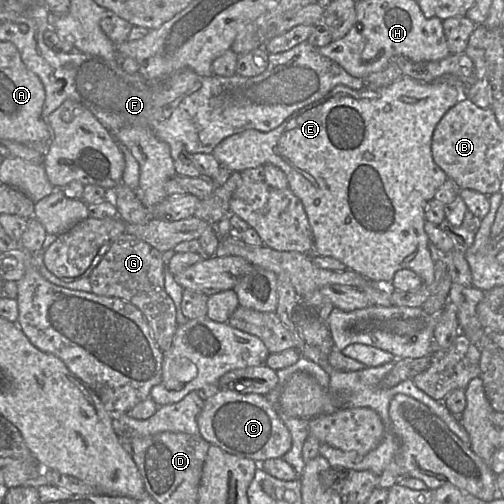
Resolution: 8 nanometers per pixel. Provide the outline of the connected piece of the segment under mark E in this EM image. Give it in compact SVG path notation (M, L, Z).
M407 76L402 77L388 86L379 88L364 87L355 90L340 84L335 86L319 100L293 113L280 126L269 132L248 129L223 139L214 148L212 155L222 167L227 167L238 172L266 164L273 164L280 168L287 177L288 188L301 200L304 206L313 232L313 251L316 255L335 258L342 262L347 269L360 274L373 283L390 285L397 271L409 269L416 273L426 285L431 286L435 278L436 258L443 254L436 251L425 232L425 210L429 201L432 201L434 198L437 190L448 180L445 172L433 159L431 150L432 136L444 114L462 99L461 88L457 88L448 83L423 82Z

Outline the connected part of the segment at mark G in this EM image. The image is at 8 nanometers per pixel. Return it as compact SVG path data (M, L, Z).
M124 233L110 242L107 252L89 276L92 293L122 299L144 314L162 352L171 346L178 325L174 301L165 290L165 267L162 252L138 237Z

